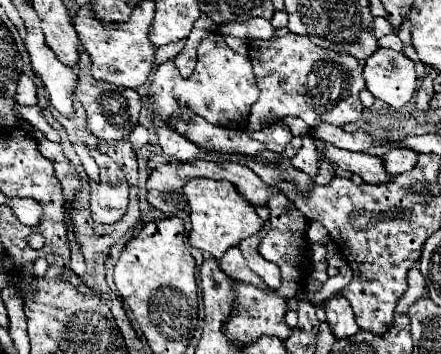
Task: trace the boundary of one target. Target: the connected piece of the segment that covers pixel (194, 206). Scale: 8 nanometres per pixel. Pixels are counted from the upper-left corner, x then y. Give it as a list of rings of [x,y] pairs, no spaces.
[[[191,178],[183,186],[183,194],[189,202],[189,216],[191,216],[191,232],[189,232],[189,244],[209,252],[213,258],[221,258],[227,248],[237,246],[243,238],[253,236],[261,230],[263,220],[255,212],[255,206],[251,202],[245,202],[241,194],[237,194],[237,186],[231,182],[219,182],[209,178]]]

